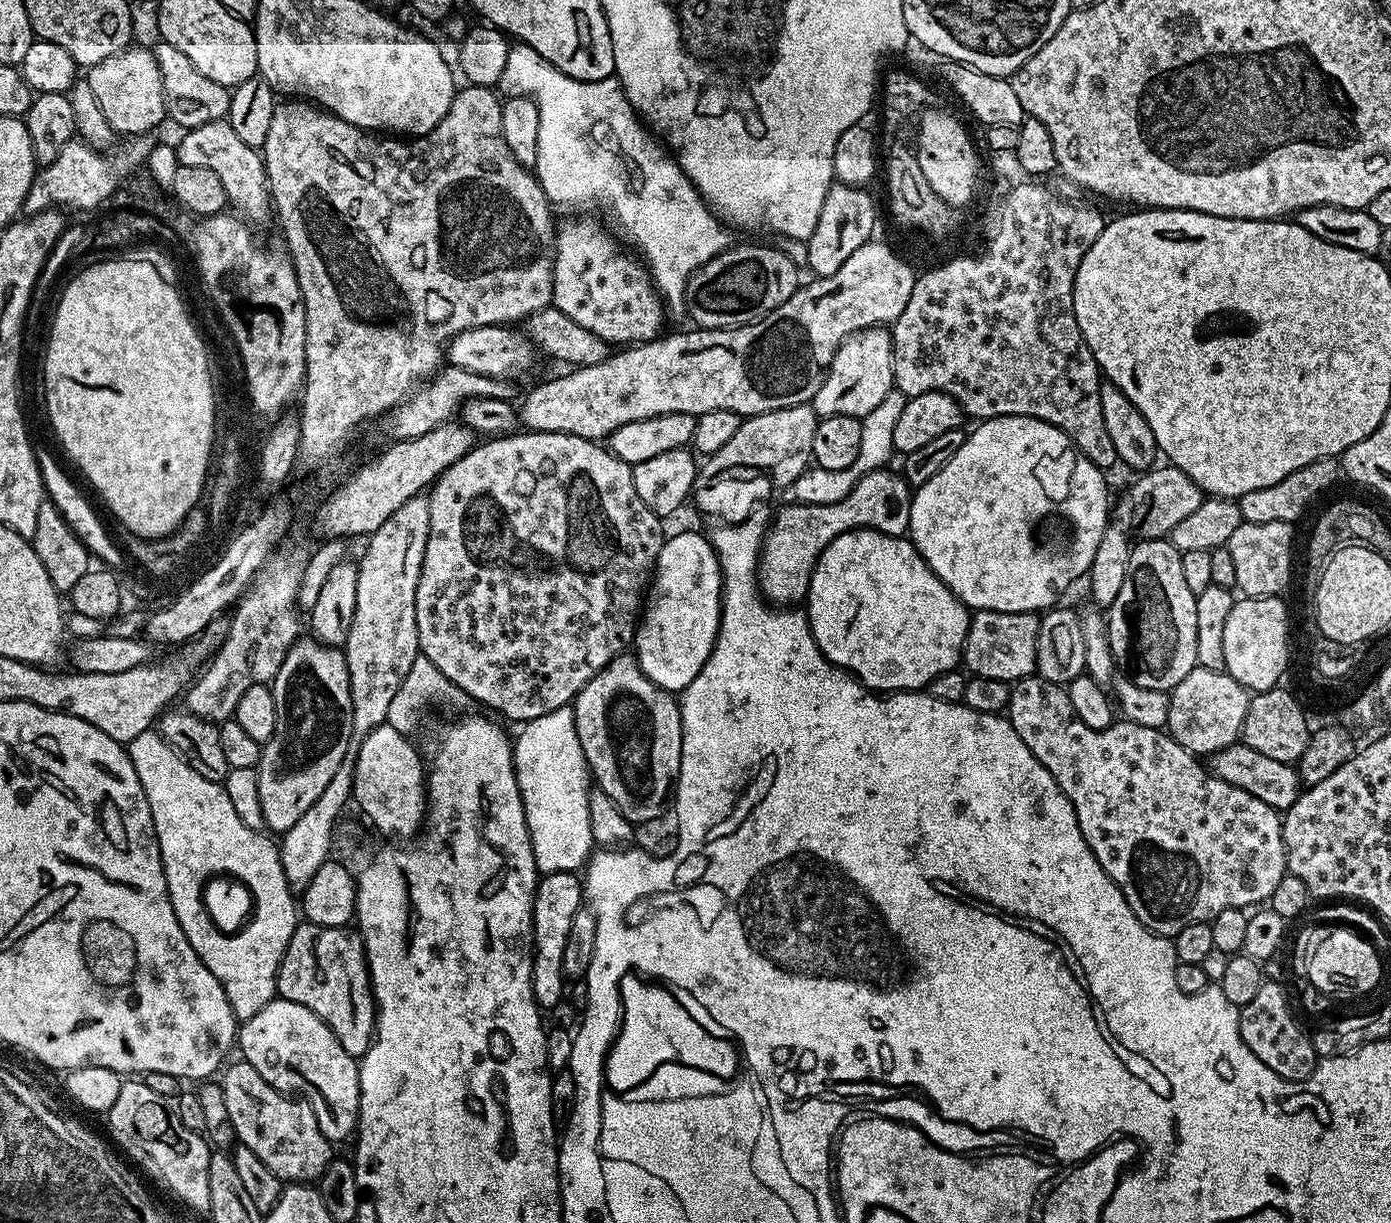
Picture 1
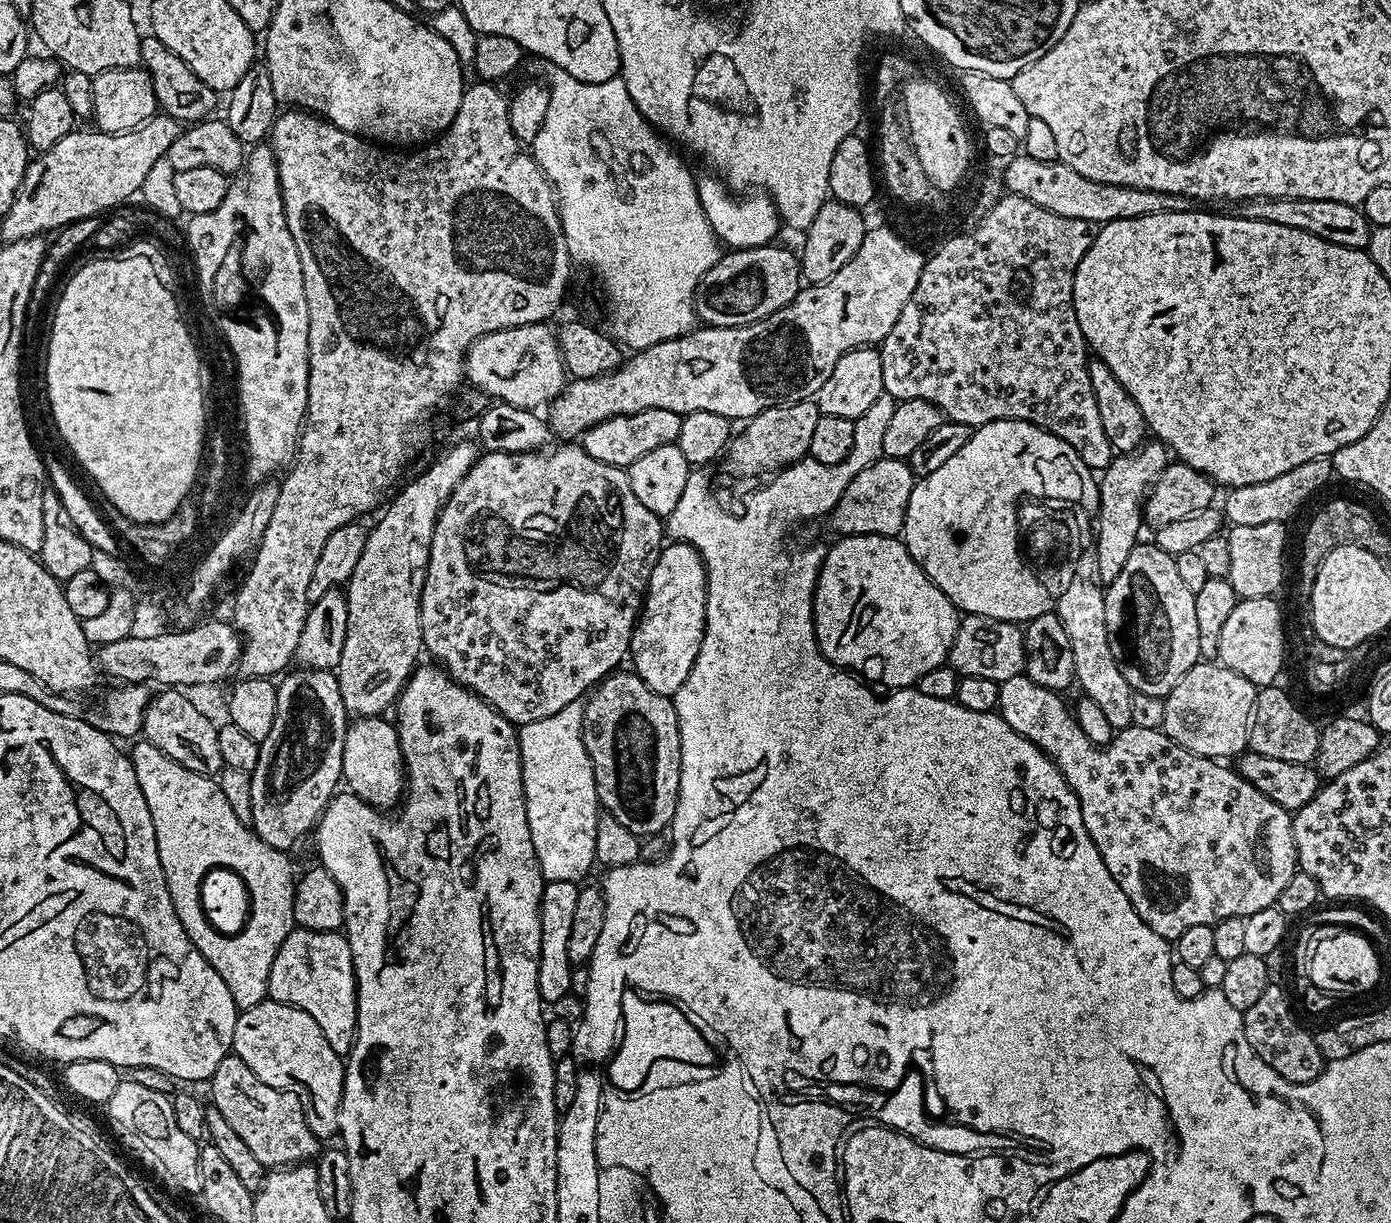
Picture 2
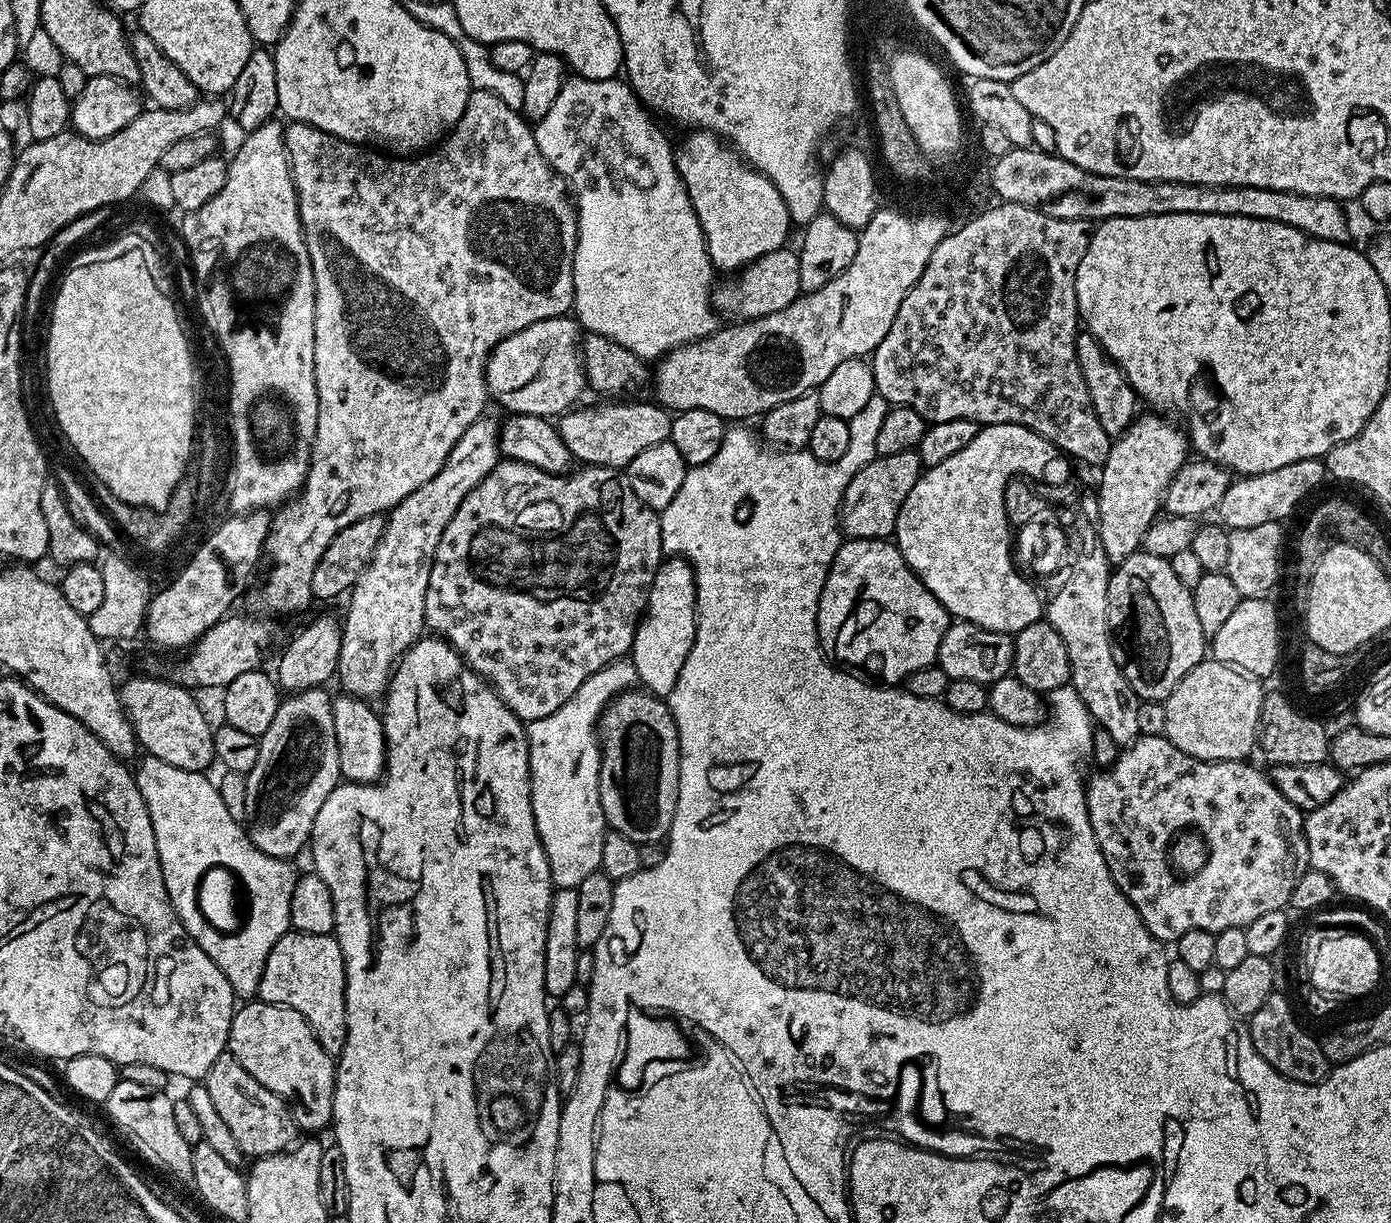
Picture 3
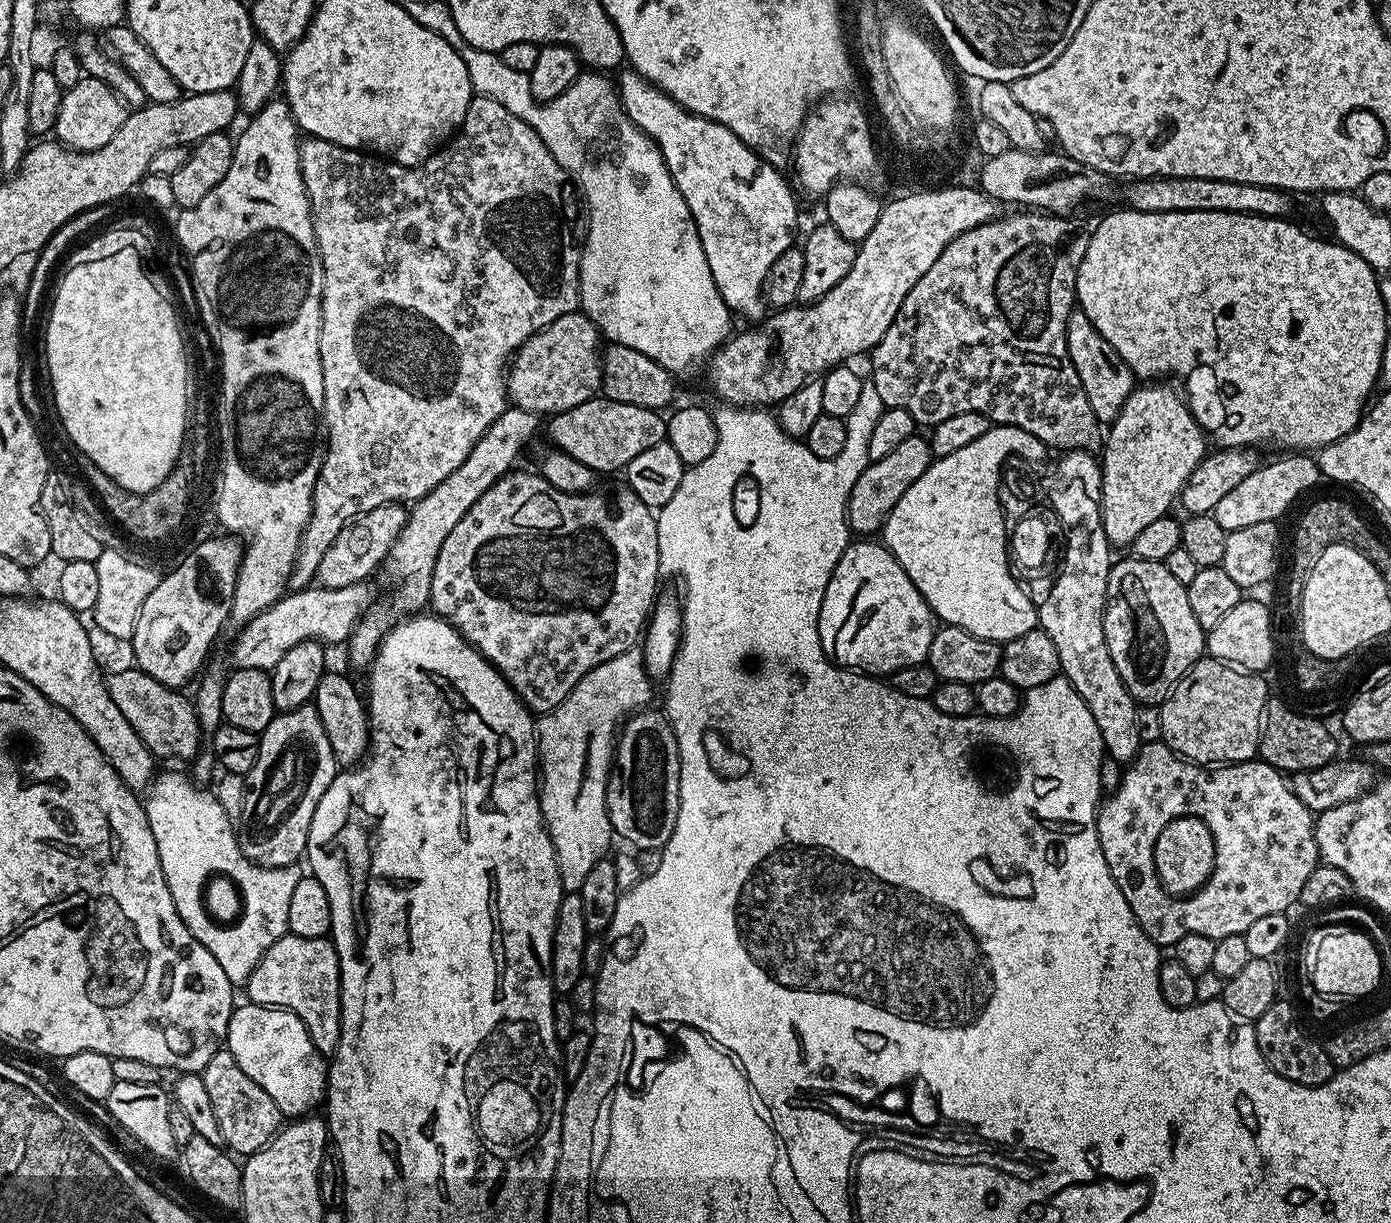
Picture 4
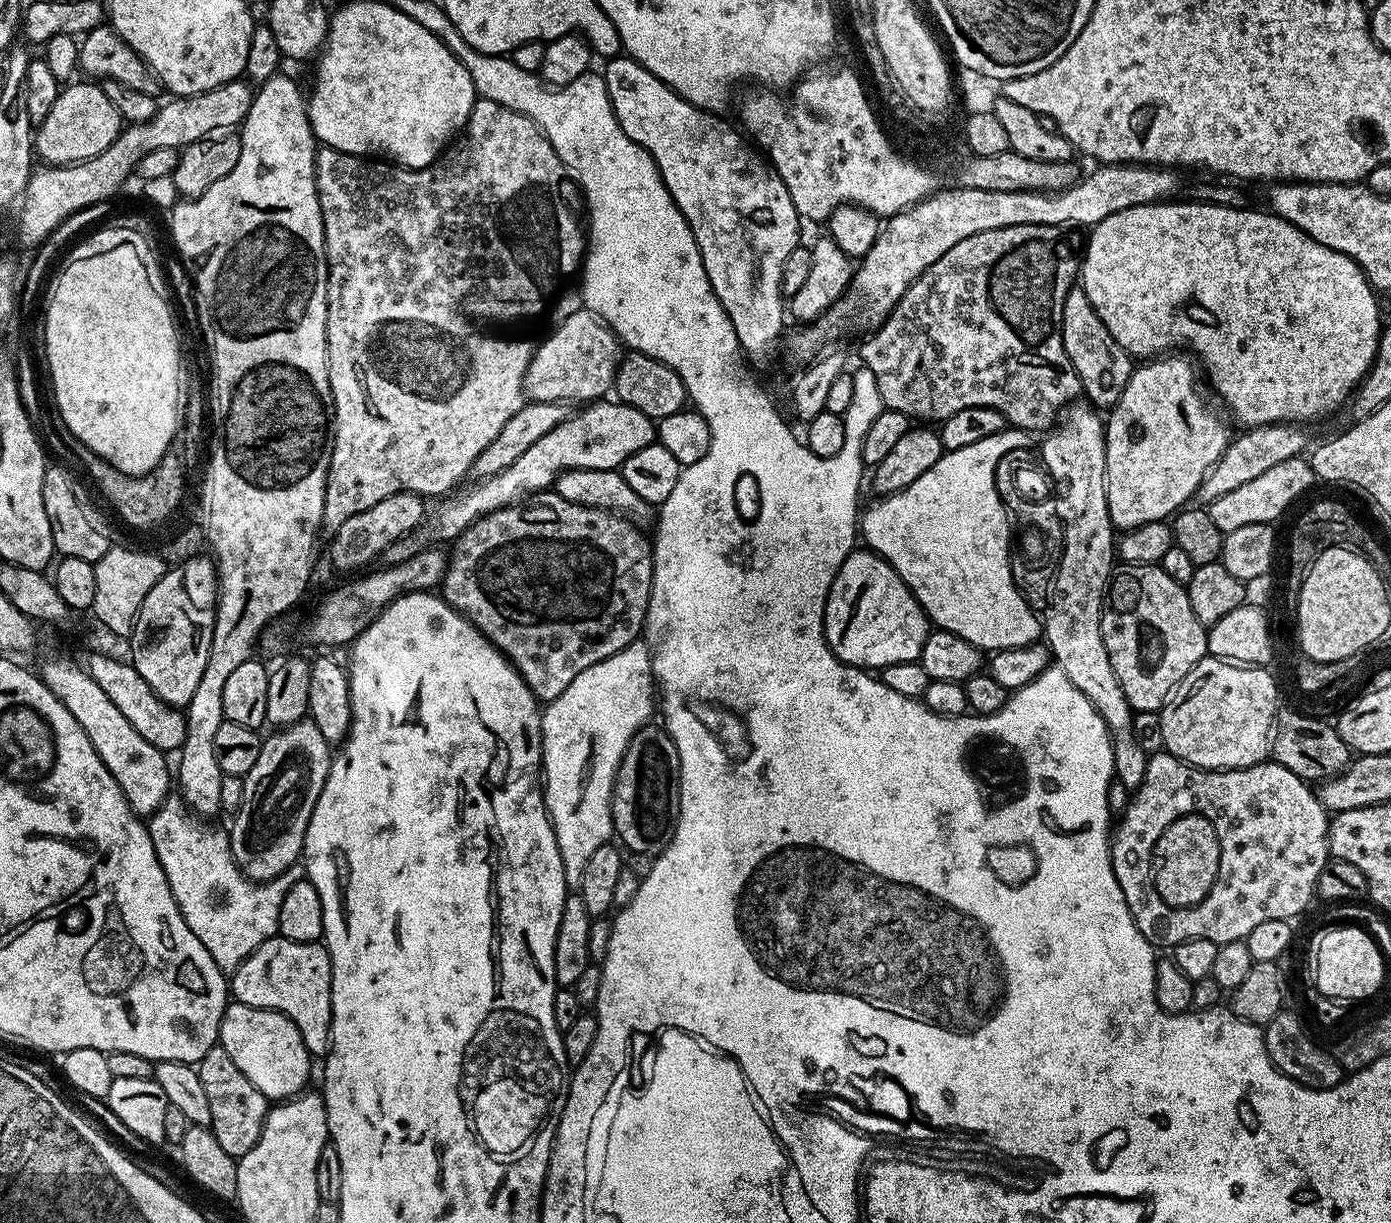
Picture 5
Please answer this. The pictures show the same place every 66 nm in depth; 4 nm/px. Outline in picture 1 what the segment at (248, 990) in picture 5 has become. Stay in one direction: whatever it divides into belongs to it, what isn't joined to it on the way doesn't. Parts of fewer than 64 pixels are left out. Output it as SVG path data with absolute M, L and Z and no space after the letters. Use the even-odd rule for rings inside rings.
M307 922L297 923L294 934L286 946L286 954L282 958L280 969L276 971L276 996L282 1000L298 1002L298 1006L306 1006L314 1014L318 1014L318 1018L322 1018L322 1022L326 1022L326 1026L330 1026L334 1038L338 1038L338 1042L342 1042L342 1050L346 1050L346 1054L359 1058L368 1051L376 1031L376 999L372 996L372 978L368 975L368 959L364 956L364 941L360 939L355 931L348 931L352 930L349 930L347 927L319 928L316 924L309 924Z

